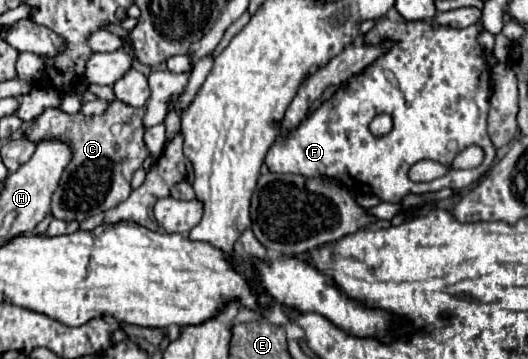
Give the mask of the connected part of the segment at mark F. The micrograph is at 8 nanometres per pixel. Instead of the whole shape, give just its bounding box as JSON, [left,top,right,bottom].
[264,18,496,202]

